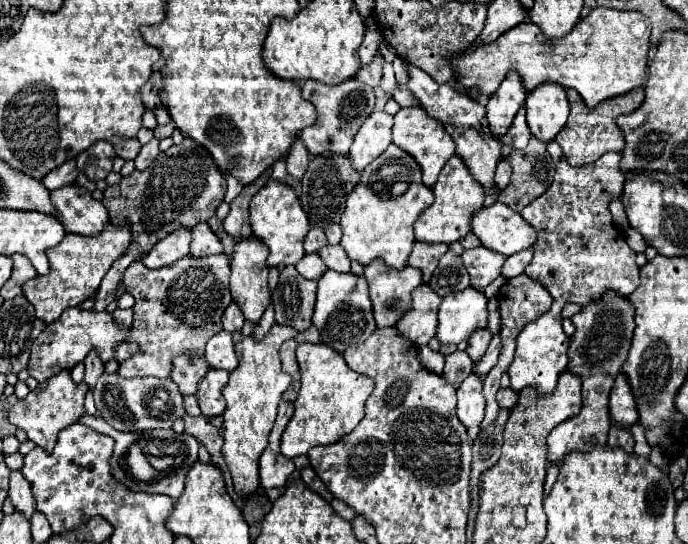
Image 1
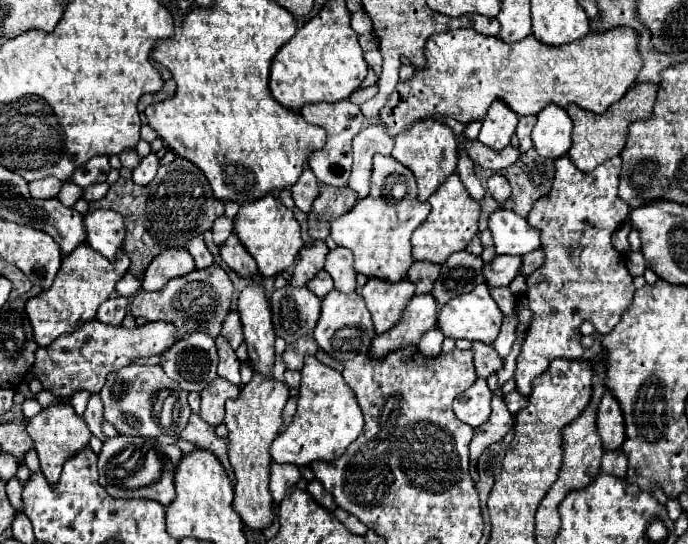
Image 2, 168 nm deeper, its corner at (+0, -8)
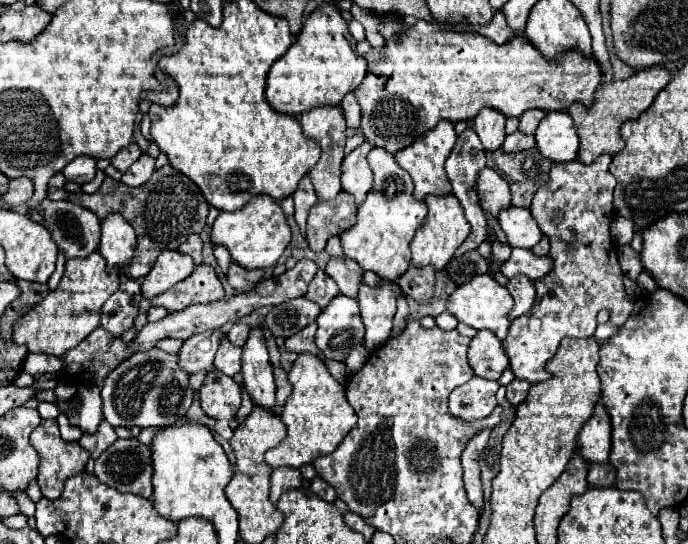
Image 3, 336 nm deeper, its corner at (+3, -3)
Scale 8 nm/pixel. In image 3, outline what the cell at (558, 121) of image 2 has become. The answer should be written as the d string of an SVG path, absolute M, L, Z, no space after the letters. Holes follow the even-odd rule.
M552 111L536 129L538 151L554 163L568 163L578 157L578 135L566 111Z

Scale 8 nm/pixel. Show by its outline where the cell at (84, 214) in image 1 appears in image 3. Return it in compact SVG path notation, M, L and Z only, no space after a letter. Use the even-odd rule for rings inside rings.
M110 215L102 221L102 241L100 255L110 267L128 265L136 251L136 233L132 225L122 215Z

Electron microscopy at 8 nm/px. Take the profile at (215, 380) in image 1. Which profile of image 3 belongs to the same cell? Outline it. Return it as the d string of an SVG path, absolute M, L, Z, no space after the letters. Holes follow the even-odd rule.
M212 369L200 387L200 403L204 413L214 419L230 421L240 409L240 391L240 385L232 377Z

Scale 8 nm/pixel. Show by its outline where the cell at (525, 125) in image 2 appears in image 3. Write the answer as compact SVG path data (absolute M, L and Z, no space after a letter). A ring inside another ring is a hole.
M540 109L524 113L524 115L520 117L520 127L518 127L518 129L522 129L522 133L534 133L536 127L538 127L538 123L542 121L544 115L546 115L546 113L540 111Z

